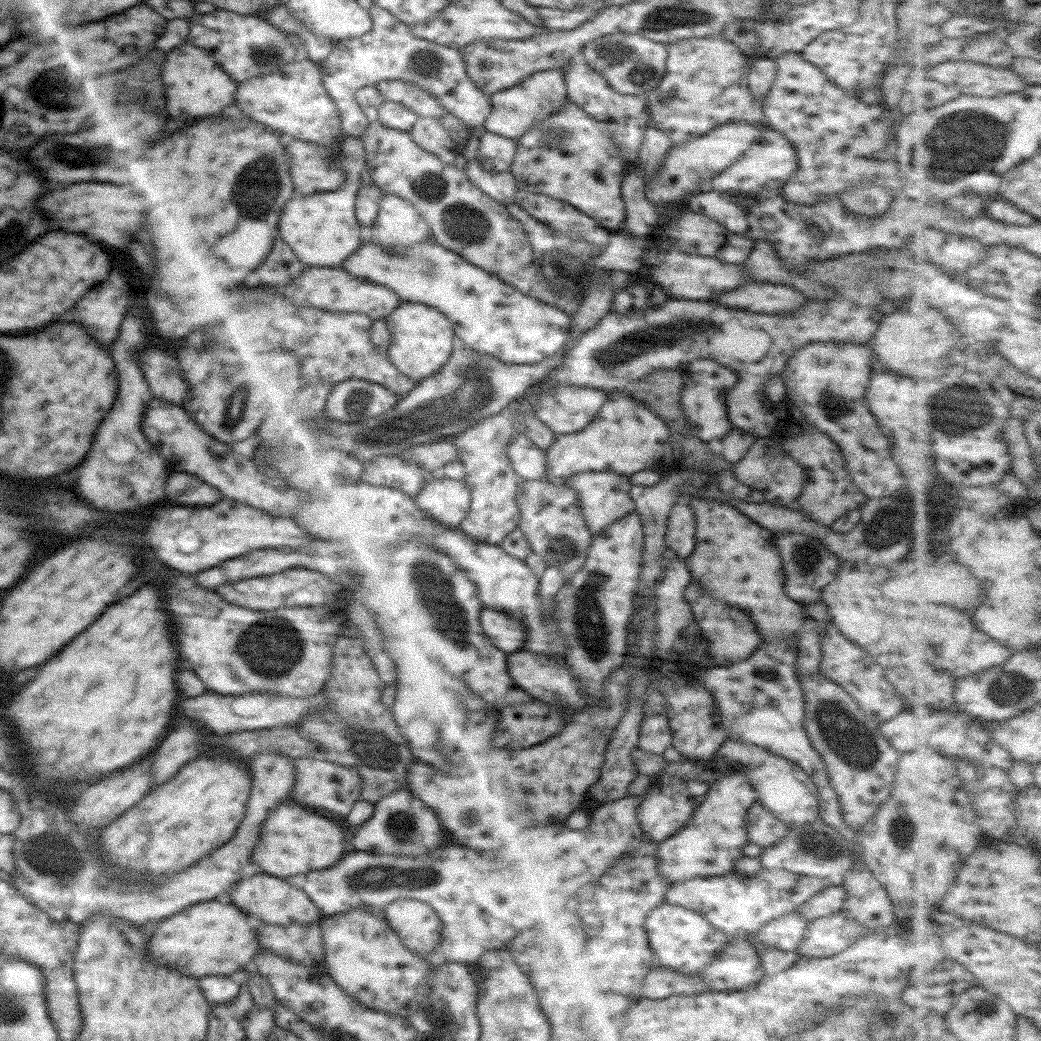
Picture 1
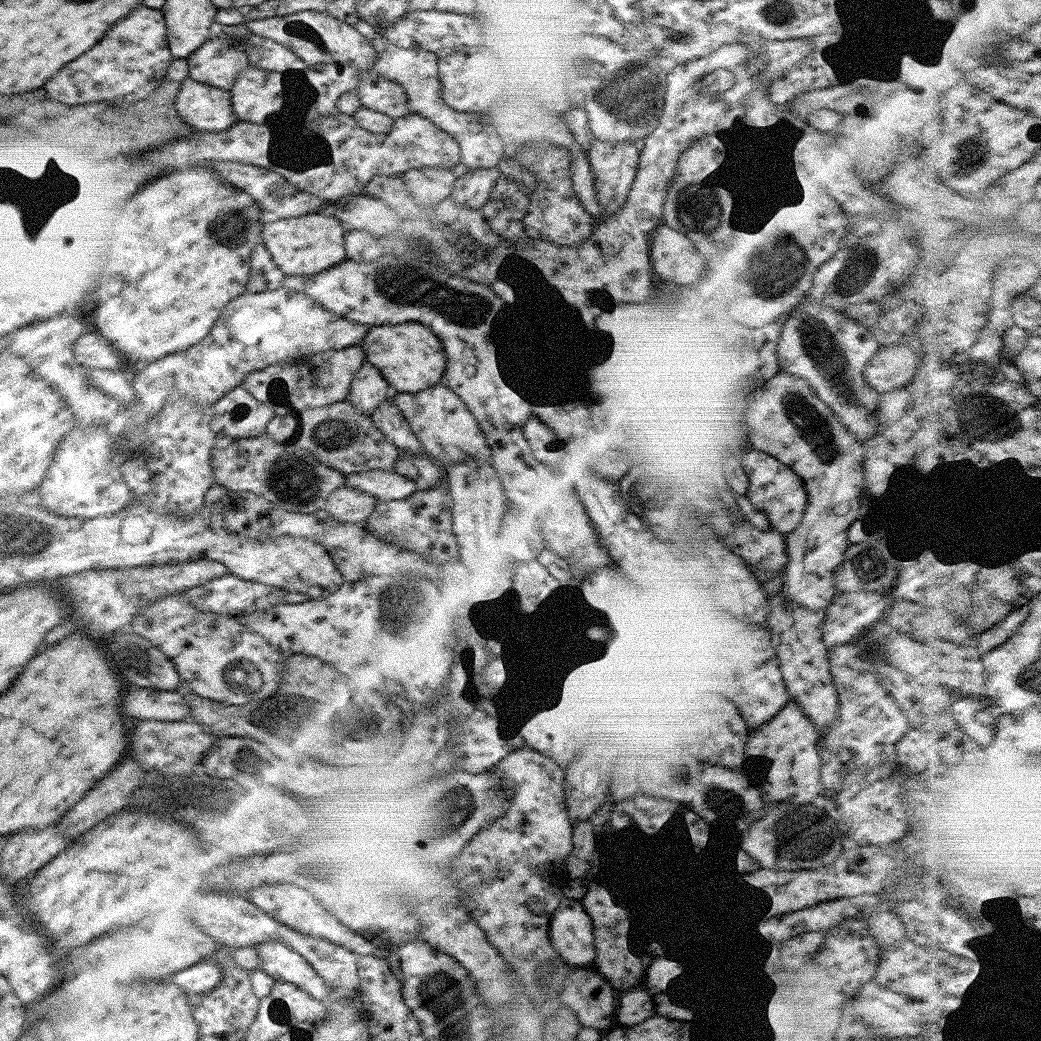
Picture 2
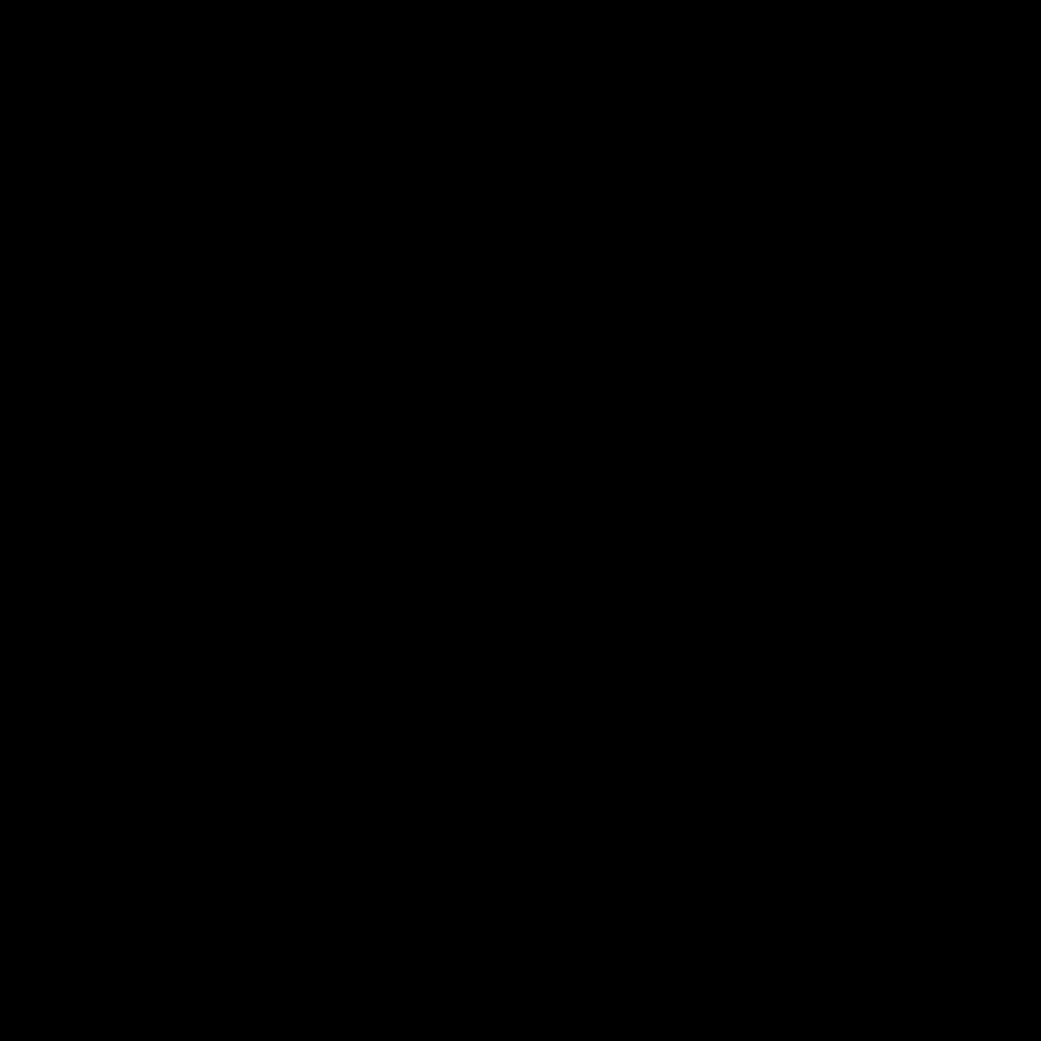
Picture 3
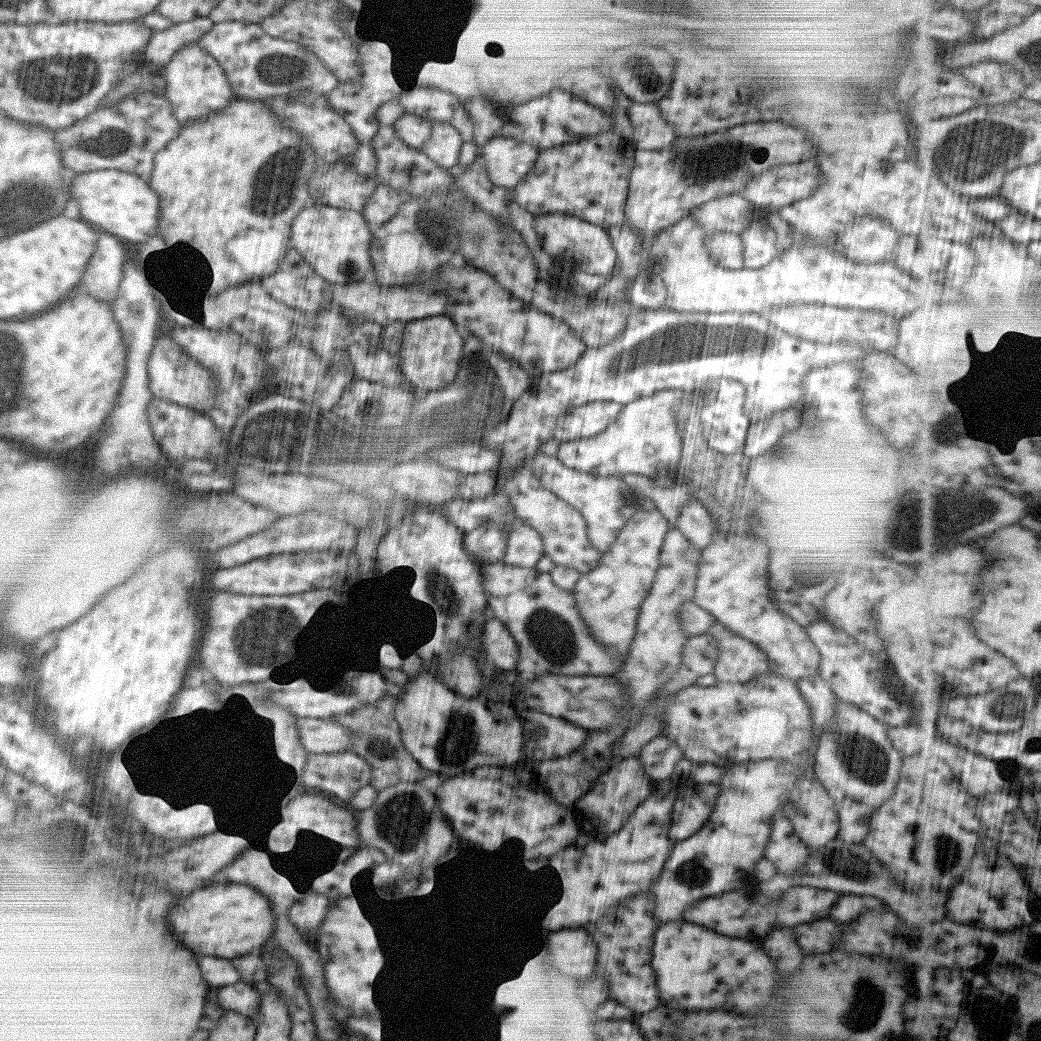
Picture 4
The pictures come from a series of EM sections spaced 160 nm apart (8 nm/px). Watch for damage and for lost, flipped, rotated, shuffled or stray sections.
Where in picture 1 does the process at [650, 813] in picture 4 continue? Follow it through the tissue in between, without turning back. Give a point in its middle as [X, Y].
[481, 902]

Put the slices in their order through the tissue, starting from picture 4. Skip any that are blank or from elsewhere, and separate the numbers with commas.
4, 1, 2

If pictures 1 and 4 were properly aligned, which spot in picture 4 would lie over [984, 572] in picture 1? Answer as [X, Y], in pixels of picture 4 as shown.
[990, 584]

